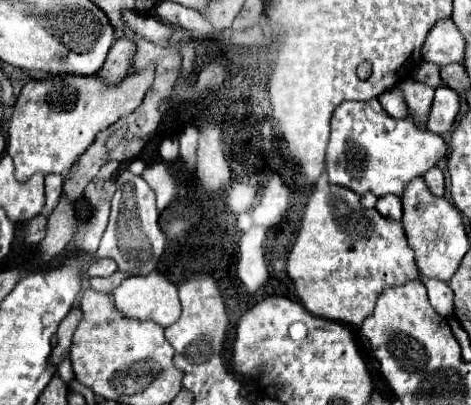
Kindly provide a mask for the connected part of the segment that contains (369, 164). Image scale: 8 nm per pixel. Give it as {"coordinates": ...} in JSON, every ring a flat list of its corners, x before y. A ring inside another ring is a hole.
{"coordinates":[[377,99,343,101,331,119,325,171,329,183,343,185,359,195,371,191,377,197,387,193,401,197,405,183,435,167,445,153,447,145,439,135,415,127,415,123,409,119,389,117]]}

